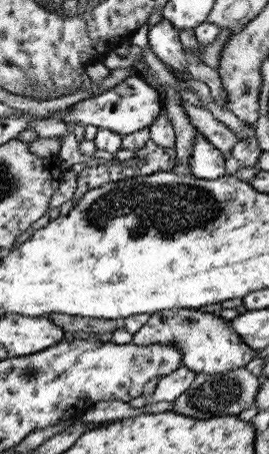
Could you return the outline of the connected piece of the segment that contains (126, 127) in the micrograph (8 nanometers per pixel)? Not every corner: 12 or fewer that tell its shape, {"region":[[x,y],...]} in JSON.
{"region":[[123,80],[55,118],[127,136],[162,113],[161,90]]}

